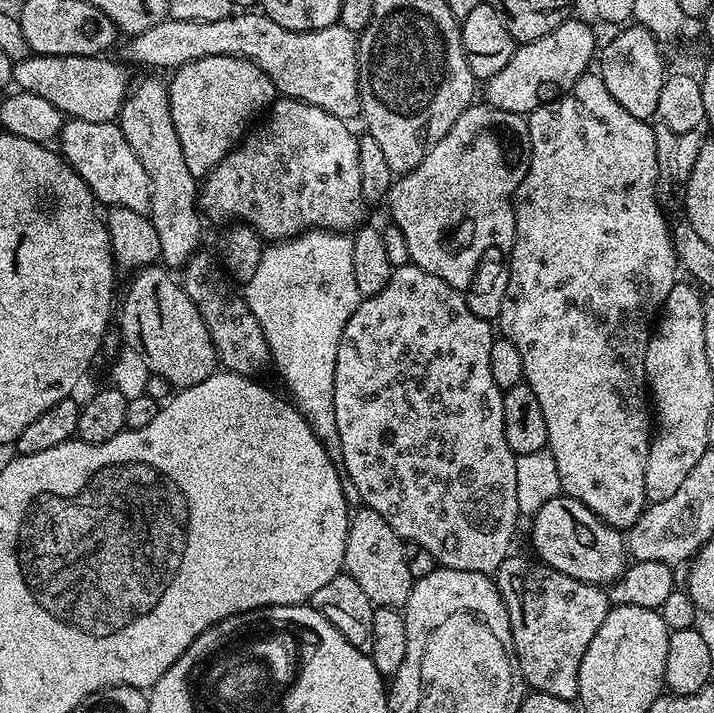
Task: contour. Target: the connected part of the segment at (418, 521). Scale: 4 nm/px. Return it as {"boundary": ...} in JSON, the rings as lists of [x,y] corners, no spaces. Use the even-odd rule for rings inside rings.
{"boundary":[[[409,262],[393,267],[390,282],[386,282],[386,286],[378,294],[361,299],[350,322],[346,322],[342,330],[342,338],[338,342],[338,358],[334,362],[334,418],[338,422],[340,453],[344,459],[342,472],[347,483],[356,487],[356,492],[360,495],[359,503],[382,514],[382,518],[390,522],[401,540],[422,546],[422,550],[430,550],[439,567],[489,574],[495,573],[496,567],[510,555],[511,548],[508,547],[516,532],[516,519],[521,519],[522,516],[518,506],[517,456],[506,442],[506,430],[502,422],[504,393],[494,382],[494,374],[490,374],[490,348],[494,339],[492,328],[489,321],[478,318],[478,314],[474,314],[474,310],[466,306],[461,289],[451,288],[449,284],[442,282],[442,278],[434,278],[434,274]]]}

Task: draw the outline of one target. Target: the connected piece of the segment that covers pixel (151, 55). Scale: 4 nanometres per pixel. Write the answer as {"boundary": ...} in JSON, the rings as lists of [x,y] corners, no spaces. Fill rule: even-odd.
{"boundary":[[[240,10],[218,22],[182,22],[169,18],[158,22],[158,26],[150,26],[150,30],[135,33],[129,40],[132,41],[125,46],[125,58],[123,57],[129,65],[145,64],[148,68],[175,70],[198,58],[241,56],[244,60],[254,61],[268,75],[270,82],[276,87],[281,97],[313,104],[349,122],[355,121],[355,116],[357,119],[361,115],[360,67],[356,57],[358,36],[357,33],[346,30],[346,26],[342,26],[339,22],[326,26],[322,30],[299,32],[298,30],[286,30],[286,26],[278,26],[278,22],[274,22],[269,16],[259,11]]]}

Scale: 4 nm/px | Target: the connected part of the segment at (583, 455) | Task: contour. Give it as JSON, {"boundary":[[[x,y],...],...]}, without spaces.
{"boundary":[[[585,74],[582,78],[578,78],[578,82],[574,82],[572,89],[560,97],[559,100],[552,100],[549,104],[543,104],[527,113],[528,129],[530,130],[530,142],[532,143],[532,157],[530,158],[530,166],[526,178],[522,178],[522,182],[516,191],[516,199],[514,207],[516,210],[516,237],[510,249],[510,255],[507,257],[508,269],[510,270],[510,282],[506,282],[506,298],[502,298],[502,310],[500,311],[500,319],[498,328],[502,331],[503,339],[514,342],[514,346],[518,346],[518,355],[522,358],[522,370],[524,371],[523,383],[530,386],[530,390],[534,390],[534,395],[538,397],[538,402],[542,402],[542,414],[546,417],[546,430],[548,431],[548,446],[547,451],[554,458],[554,466],[558,466],[558,478],[560,479],[560,487],[563,495],[572,496],[575,500],[580,500],[586,507],[592,511],[599,520],[604,521],[610,528],[619,528],[627,530],[631,528],[632,523],[644,513],[646,501],[644,491],[646,490],[646,458],[648,457],[648,445],[650,437],[654,432],[654,420],[650,415],[650,393],[646,387],[644,378],[644,359],[646,358],[646,350],[648,349],[648,337],[654,331],[654,321],[657,319],[658,313],[663,309],[666,302],[666,294],[670,294],[670,290],[678,283],[678,261],[676,251],[672,245],[672,230],[670,220],[667,220],[665,209],[662,207],[659,200],[656,199],[656,183],[658,182],[658,150],[654,150],[654,134],[655,127],[647,120],[639,120],[634,118],[634,114],[629,114],[627,110],[622,110],[622,106],[618,106],[618,102],[614,102],[614,97],[610,95],[610,90],[606,90],[606,86],[602,82],[602,78],[598,74]]]}

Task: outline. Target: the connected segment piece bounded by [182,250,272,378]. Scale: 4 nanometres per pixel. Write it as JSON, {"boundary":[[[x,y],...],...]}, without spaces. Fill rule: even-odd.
{"boundary":[[[205,250],[197,251],[189,258],[182,269],[182,283],[190,302],[198,306],[198,314],[202,314],[202,322],[206,322],[206,330],[210,330],[210,342],[214,342],[219,363],[227,371],[236,372],[239,376],[259,377],[272,364],[270,346],[266,342],[266,334],[262,334],[262,326],[258,318],[250,310],[247,300],[239,291],[232,292],[234,284],[218,263],[217,257]]]}

